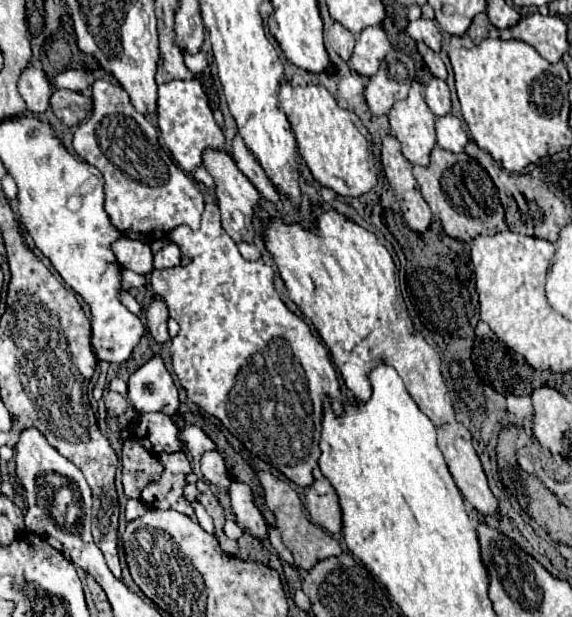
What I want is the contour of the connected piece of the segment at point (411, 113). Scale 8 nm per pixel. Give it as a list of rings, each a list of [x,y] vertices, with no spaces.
[[[414,81],[406,99],[394,103],[388,121],[394,137],[402,143],[402,155],[414,165],[428,165],[430,151],[436,145],[436,115],[424,101],[424,85]]]

